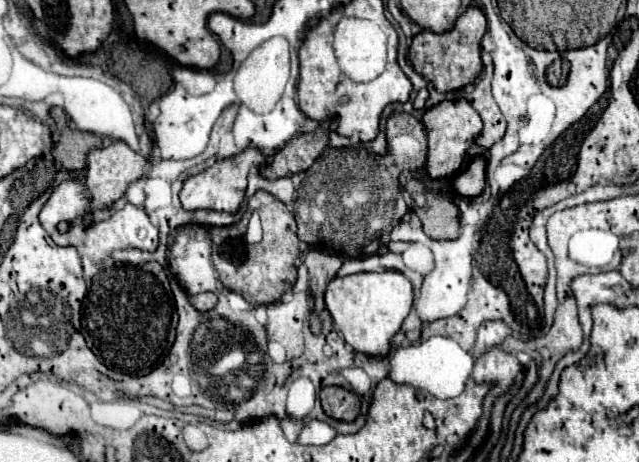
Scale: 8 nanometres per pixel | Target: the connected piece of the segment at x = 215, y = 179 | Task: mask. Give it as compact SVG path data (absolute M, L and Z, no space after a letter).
M247 147L245 151L229 157L229 159L221 159L215 161L209 169L205 169L199 175L189 177L183 183L181 189L181 203L185 209L189 211L197 211L197 209L215 209L215 211L227 211L227 213L235 213L245 197L245 189L247 189L247 173L251 169L251 165L255 163L265 163L265 157L261 155L259 149L255 147Z

